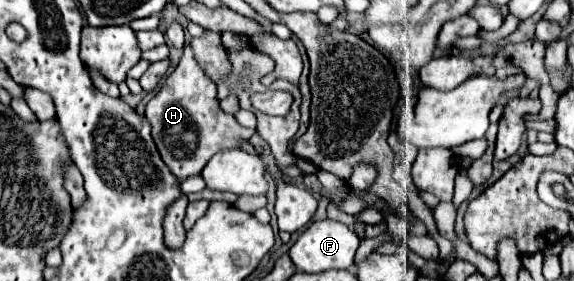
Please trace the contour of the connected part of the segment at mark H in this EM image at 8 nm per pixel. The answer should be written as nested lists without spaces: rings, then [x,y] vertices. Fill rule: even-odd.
[[[185,45],[179,65],[165,79],[159,93],[147,103],[145,117],[153,127],[153,141],[161,153],[163,163],[177,177],[177,181],[185,181],[187,177],[199,175],[205,163],[217,151],[237,147],[241,139],[249,141],[255,133],[255,130],[241,127],[233,115],[223,113],[215,95],[215,83],[197,63],[191,47]]]

